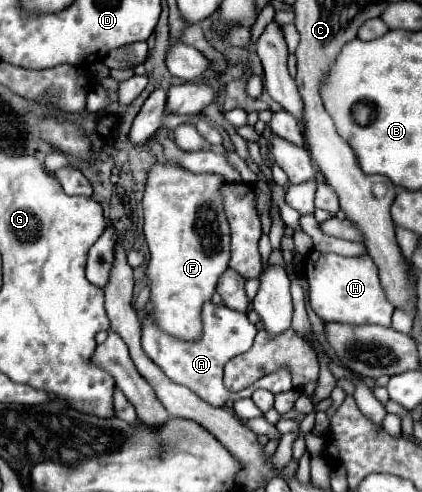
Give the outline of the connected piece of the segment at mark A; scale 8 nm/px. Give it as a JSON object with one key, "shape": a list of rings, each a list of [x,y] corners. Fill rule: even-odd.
{"shape":[[[210,300],[202,306],[202,336],[194,342],[184,342],[178,340],[170,334],[166,334],[164,330],[160,330],[154,324],[154,306],[152,302],[146,302],[144,312],[140,314],[140,322],[142,322],[142,348],[148,354],[148,358],[152,358],[166,374],[170,380],[188,386],[192,392],[196,392],[202,400],[206,400],[212,406],[224,406],[226,400],[240,400],[240,398],[250,398],[254,390],[264,388],[270,390],[272,394],[280,394],[280,392],[288,392],[292,390],[292,374],[288,368],[278,368],[274,372],[270,372],[268,376],[262,376],[260,380],[256,380],[252,386],[248,386],[242,392],[228,392],[222,384],[222,370],[224,364],[234,358],[236,354],[246,352],[256,336],[256,326],[250,324],[250,320],[246,318],[246,314],[234,312],[226,306],[216,306]]]}

